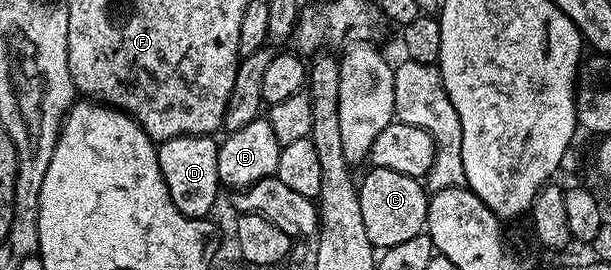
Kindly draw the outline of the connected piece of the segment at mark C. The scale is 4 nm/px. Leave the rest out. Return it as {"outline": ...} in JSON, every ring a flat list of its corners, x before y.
{"outline":[[374,166,366,171,365,179,362,177,359,182,359,208,363,212,363,228,367,228,367,240,371,240,373,247,384,252,423,233,430,200,426,187,418,179,391,168]]}

